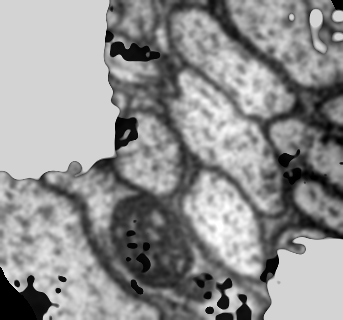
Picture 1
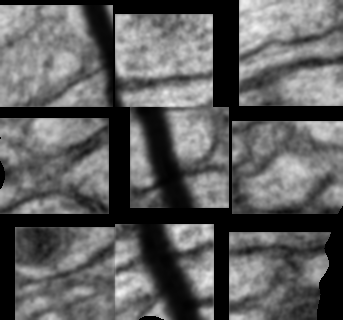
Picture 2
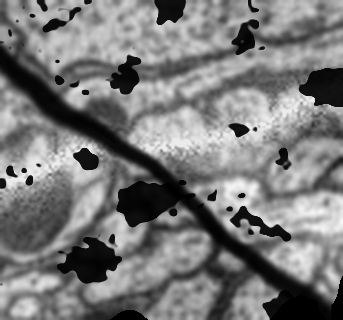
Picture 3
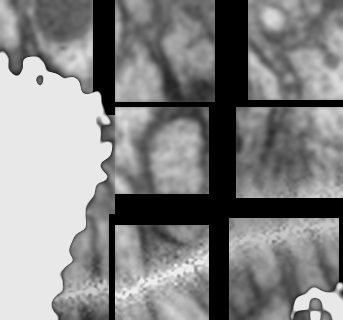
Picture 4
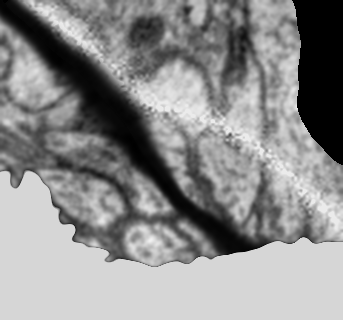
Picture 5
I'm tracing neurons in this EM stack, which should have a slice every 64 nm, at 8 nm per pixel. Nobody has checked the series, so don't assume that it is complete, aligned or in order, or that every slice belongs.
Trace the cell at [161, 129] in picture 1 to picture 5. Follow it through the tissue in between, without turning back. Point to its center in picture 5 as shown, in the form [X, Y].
[233, 175]

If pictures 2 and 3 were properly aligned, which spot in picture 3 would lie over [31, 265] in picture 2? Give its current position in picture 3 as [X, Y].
[15, 247]

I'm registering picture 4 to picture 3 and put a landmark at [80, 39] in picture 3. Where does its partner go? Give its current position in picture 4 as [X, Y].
[318, 80]

